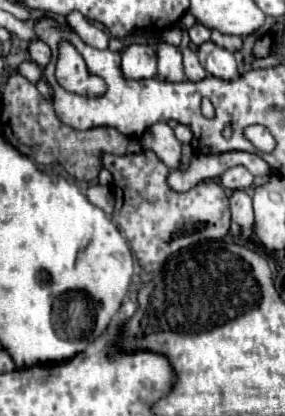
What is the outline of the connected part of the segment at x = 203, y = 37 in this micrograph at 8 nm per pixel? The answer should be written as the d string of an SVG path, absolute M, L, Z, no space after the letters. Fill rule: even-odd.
M196 22L196 24L188 30L188 34L190 34L190 40L192 40L196 46L200 46L200 44L204 44L204 42L210 40L210 28L206 28L206 26L200 24L200 22Z

